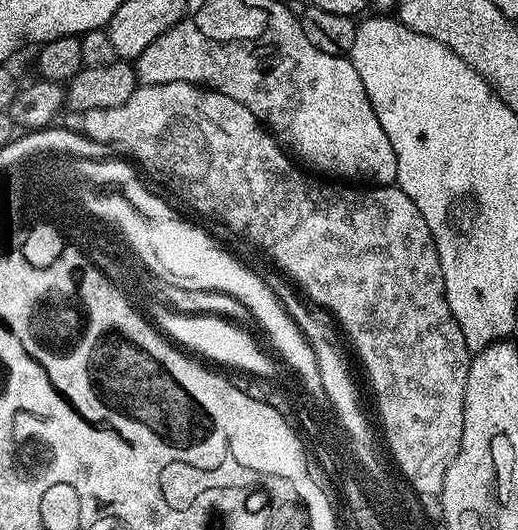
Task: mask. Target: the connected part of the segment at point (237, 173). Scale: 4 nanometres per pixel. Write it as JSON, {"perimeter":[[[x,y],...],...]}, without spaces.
{"perimeter":[[[173,82],[172,84],[142,84],[139,85],[136,92],[132,92],[132,96],[128,96],[128,100],[124,100],[124,104],[118,105],[116,108],[96,108],[95,110],[87,110],[81,115],[82,126],[80,125],[81,133],[85,134],[86,137],[96,140],[100,144],[105,146],[113,147],[115,151],[123,150],[123,155],[129,156],[143,171],[147,170],[150,174],[159,174],[168,185],[178,185],[178,190],[183,194],[184,197],[190,201],[190,206],[194,210],[199,210],[202,214],[207,214],[210,218],[215,218],[218,222],[223,222],[226,226],[231,226],[238,234],[243,234],[247,243],[256,245],[262,251],[265,251],[269,255],[270,261],[282,274],[289,276],[301,289],[304,291],[305,297],[309,299],[311,303],[319,302],[322,306],[327,306],[332,313],[338,317],[336,319],[337,325],[342,325],[346,329],[346,334],[350,337],[350,342],[354,345],[354,350],[358,353],[358,358],[362,361],[362,366],[366,369],[366,374],[370,377],[370,386],[374,389],[374,394],[378,397],[378,418],[382,421],[382,430],[386,433],[386,442],[390,445],[390,450],[394,453],[394,458],[398,461],[397,469],[403,478],[406,478],[411,486],[418,492],[419,495],[426,496],[426,494],[434,494],[434,496],[441,495],[442,485],[444,484],[444,476],[448,472],[448,468],[452,464],[452,460],[458,455],[459,450],[462,448],[462,433],[464,432],[464,400],[466,399],[466,389],[468,388],[468,368],[470,367],[470,360],[472,357],[472,351],[468,348],[468,344],[464,340],[464,332],[460,332],[460,324],[456,322],[456,316],[452,314],[452,308],[448,306],[448,300],[446,299],[446,289],[444,288],[444,276],[442,275],[442,269],[440,268],[440,256],[436,252],[436,244],[432,240],[432,232],[428,228],[428,220],[424,220],[424,216],[420,216],[420,208],[416,208],[416,204],[412,204],[412,200],[409,196],[400,189],[397,184],[391,184],[389,186],[372,186],[362,184],[343,184],[338,180],[327,180],[322,176],[315,176],[313,173],[307,172],[287,151],[284,149],[281,142],[278,141],[275,135],[271,134],[269,129],[263,123],[258,121],[251,110],[244,108],[244,104],[240,104],[240,100],[232,100],[232,96],[224,96],[220,92],[215,90],[207,90],[204,86],[195,86],[193,82]]]}

